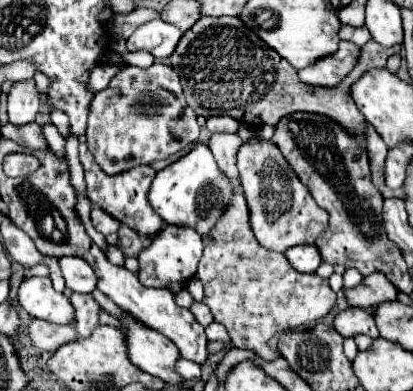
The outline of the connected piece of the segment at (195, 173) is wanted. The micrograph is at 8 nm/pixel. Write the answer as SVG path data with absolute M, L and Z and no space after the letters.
M196 144L194 150L190 150L186 156L182 156L178 162L166 166L154 176L148 200L154 208L154 212L166 222L166 224L176 224L176 226L190 226L198 234L208 234L210 228L216 224L216 220L224 214L228 200L232 198L232 186L230 180L218 170L218 164L206 144Z

